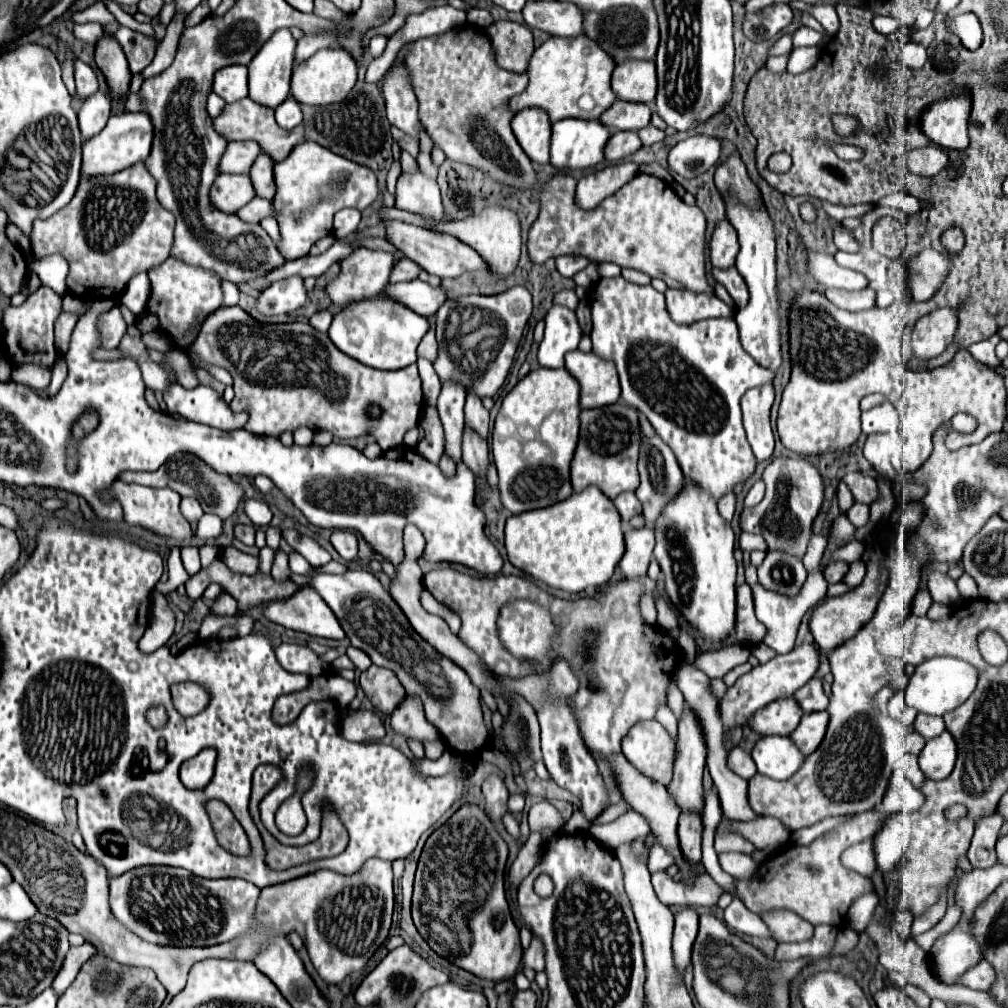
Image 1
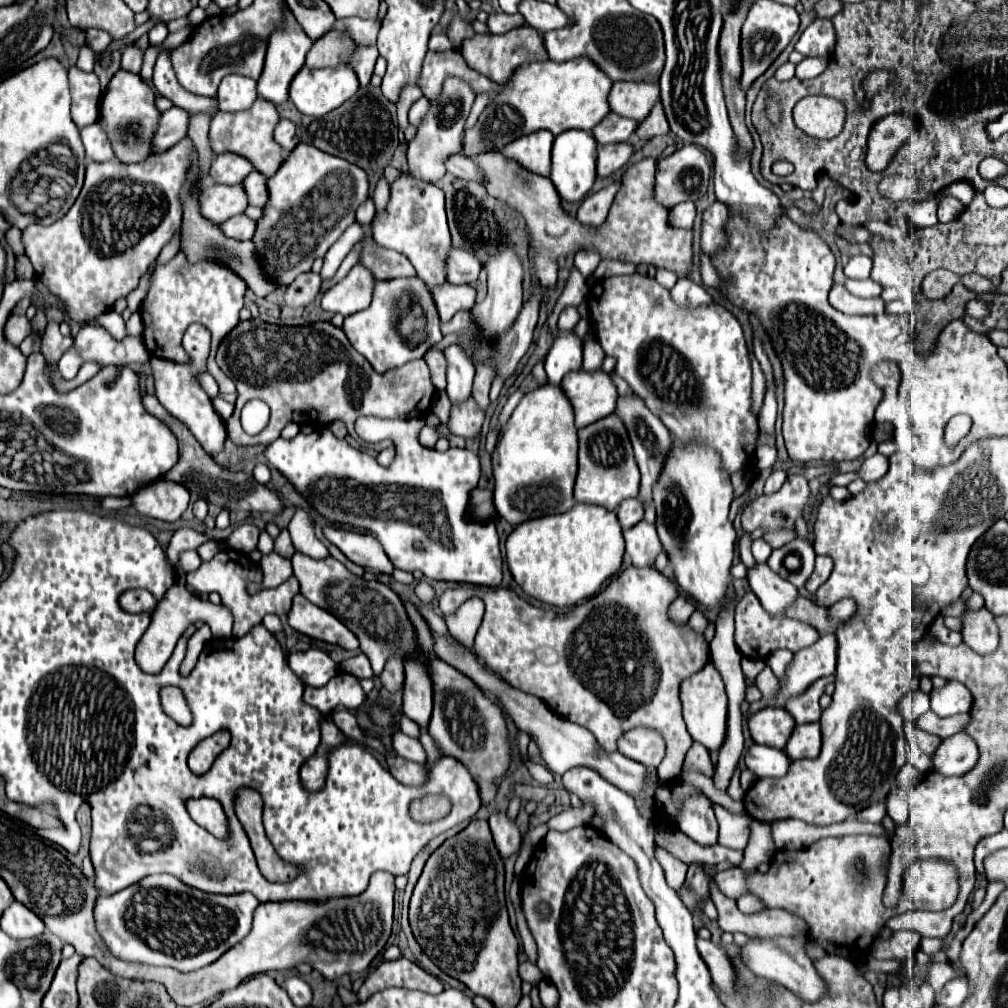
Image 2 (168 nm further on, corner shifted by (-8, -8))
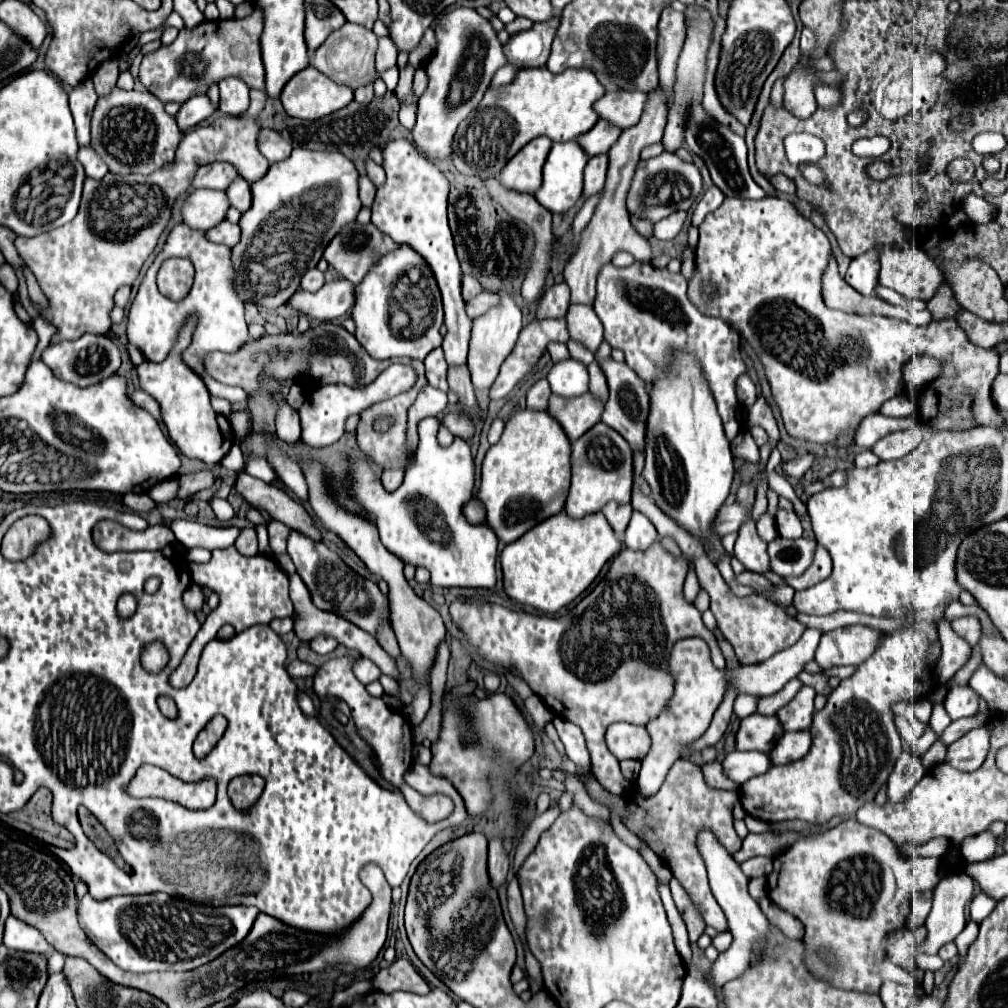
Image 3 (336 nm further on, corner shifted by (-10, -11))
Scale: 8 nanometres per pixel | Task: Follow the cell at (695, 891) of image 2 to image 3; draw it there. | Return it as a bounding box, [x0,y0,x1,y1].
[670,877,704,943]

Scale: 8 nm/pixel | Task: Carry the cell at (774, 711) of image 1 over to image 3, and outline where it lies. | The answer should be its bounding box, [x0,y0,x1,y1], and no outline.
[736,715,784,753]

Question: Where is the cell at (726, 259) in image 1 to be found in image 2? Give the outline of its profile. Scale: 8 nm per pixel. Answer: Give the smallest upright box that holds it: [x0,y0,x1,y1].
[700,202,728,256]

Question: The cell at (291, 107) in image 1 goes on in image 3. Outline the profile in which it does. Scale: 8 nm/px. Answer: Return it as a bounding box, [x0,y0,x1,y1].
[258,129,292,163]

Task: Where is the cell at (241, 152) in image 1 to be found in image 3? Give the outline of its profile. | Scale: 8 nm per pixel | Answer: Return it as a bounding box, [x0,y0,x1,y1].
[192,163,240,191]

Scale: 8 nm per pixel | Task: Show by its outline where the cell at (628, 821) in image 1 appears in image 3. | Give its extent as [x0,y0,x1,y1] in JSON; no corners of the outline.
[698,829,772,987]

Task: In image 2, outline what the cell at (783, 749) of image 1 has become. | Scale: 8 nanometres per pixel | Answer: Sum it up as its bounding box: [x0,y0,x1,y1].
[744,744,790,778]

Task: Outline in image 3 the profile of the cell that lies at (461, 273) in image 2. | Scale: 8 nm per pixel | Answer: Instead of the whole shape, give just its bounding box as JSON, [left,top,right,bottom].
[462,275,482,301]

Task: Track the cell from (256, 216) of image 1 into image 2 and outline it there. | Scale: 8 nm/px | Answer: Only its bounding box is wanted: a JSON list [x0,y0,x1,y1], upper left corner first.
[220,214,254,240]

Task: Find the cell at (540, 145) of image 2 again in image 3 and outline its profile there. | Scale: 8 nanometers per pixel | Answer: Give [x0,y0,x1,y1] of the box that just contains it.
[500,137,552,193]

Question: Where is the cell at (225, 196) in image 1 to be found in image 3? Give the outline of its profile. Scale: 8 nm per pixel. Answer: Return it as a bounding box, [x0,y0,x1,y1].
[182,189,230,231]

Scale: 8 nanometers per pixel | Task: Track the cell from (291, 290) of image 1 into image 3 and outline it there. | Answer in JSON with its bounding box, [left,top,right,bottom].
[300,269,324,293]

